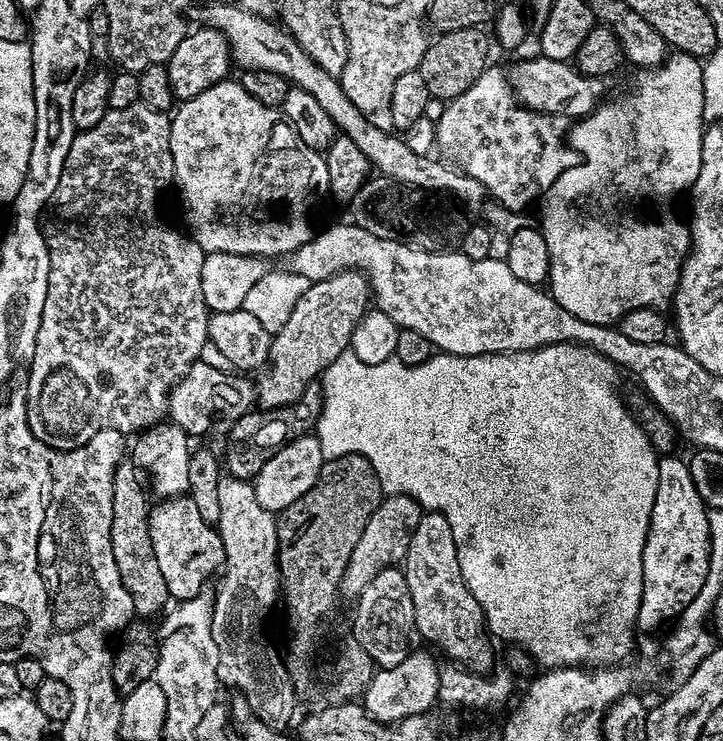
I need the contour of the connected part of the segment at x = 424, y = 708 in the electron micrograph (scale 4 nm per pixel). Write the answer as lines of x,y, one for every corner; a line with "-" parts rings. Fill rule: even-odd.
409,651
402,662
389,668
373,671
370,686
364,692
362,705
374,719
384,724
394,724
408,715
427,712
437,703
440,694
441,665
428,652

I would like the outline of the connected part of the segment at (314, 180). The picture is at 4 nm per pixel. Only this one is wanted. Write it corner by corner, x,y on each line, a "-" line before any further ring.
232,79
219,80
214,86
210,86
210,90
202,90
202,94
183,101
170,116
172,121
170,126
170,154
174,158
174,188
180,191
180,204
184,207
184,220
188,223
189,228
187,228
187,231
206,254
226,252
261,258
284,255
284,257
287,257
289,254
297,252
303,244
308,244
312,240
314,235
312,223
316,220
316,207
319,206
320,199
323,196
329,195
330,170
326,170
324,156
315,152
310,146
306,146
306,142
302,142
302,138
298,138
298,134
292,129
291,124
284,119
281,109
263,105
243,88
239,79

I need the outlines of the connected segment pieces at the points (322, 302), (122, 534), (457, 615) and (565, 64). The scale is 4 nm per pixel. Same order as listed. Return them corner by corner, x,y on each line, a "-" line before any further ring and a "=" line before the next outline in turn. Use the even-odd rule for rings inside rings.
341,270
324,280
309,283
286,326
272,337
268,362
262,369
264,377
254,388
259,407
275,410
295,404
325,368
329,368
343,352
349,351
355,327
369,308
370,281
363,271
=
125,458
120,461
116,466
116,477
114,478
114,518
110,522
110,546
114,550
114,562
118,565
118,574
122,578
122,586
126,586
126,594
130,594
130,602
132,603
132,611
137,617
140,618
152,618
152,616
157,612
157,614
163,613
165,611
166,605
169,603
170,597
168,594
168,587
166,586
166,578
162,578
162,569
158,567
158,558
154,555
154,542
150,542
150,526
148,525
148,513
150,511
150,499
144,493
144,484
139,480
138,469
134,465
131,459
=
425,511
411,536
402,562
414,603
415,631
436,644
459,667
470,672
489,673
494,664
493,639
487,630
484,611
462,577
454,534
441,512
=
539,54
533,56
533,60
524,60
521,64
514,65
512,73
509,71
506,76
516,99
525,108
532,112
544,112
548,116
583,118
589,116
601,103
605,95
605,81
601,77
585,76
567,60
555,60

